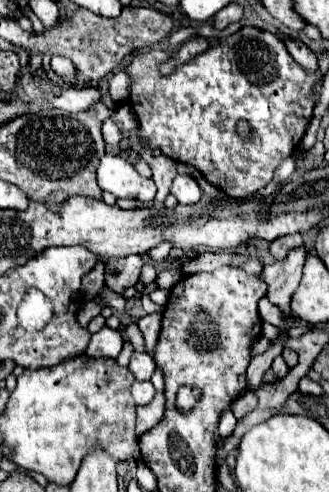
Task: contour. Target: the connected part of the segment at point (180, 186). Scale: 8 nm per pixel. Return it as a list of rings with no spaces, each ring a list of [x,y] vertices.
[[[176,176],[170,188],[170,194],[176,196],[178,204],[196,204],[202,198],[202,188],[192,176]]]

